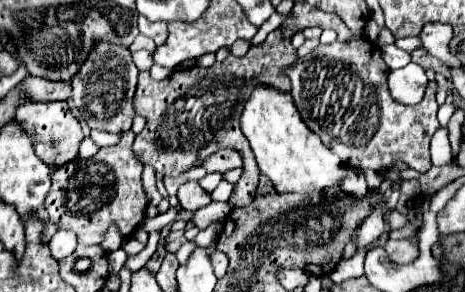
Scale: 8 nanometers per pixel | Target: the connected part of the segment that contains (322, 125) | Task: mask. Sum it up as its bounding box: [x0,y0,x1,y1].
[287,37,439,173]

